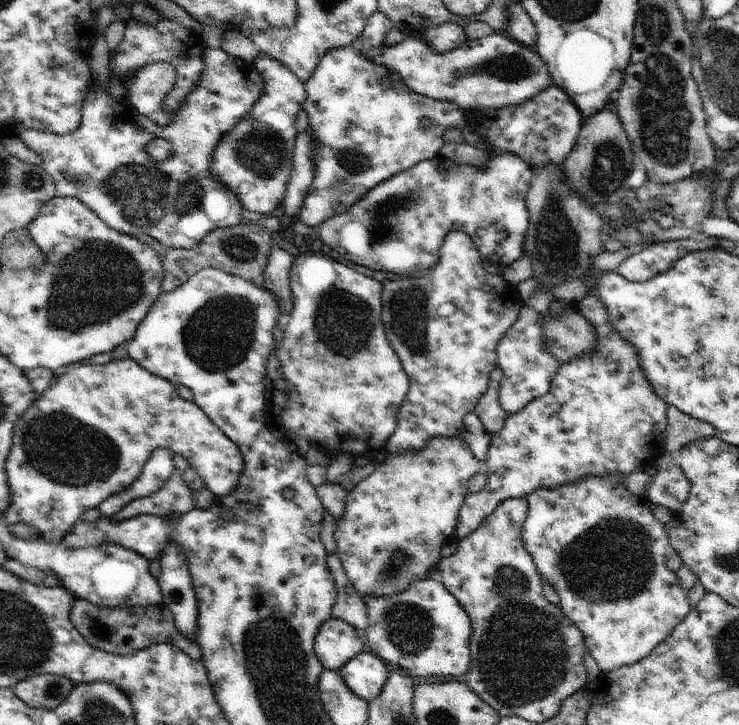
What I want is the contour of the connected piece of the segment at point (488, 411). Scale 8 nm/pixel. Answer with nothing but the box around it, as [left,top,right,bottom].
[473,367,509,434]

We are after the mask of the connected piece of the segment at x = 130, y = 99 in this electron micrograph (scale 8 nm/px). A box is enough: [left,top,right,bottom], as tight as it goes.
[126,62,175,126]

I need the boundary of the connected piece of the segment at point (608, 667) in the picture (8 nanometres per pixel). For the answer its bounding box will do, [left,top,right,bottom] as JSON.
[522,474,690,672]

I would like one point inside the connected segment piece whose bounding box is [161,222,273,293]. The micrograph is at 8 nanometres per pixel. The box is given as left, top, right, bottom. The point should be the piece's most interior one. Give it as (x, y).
(244, 250)

